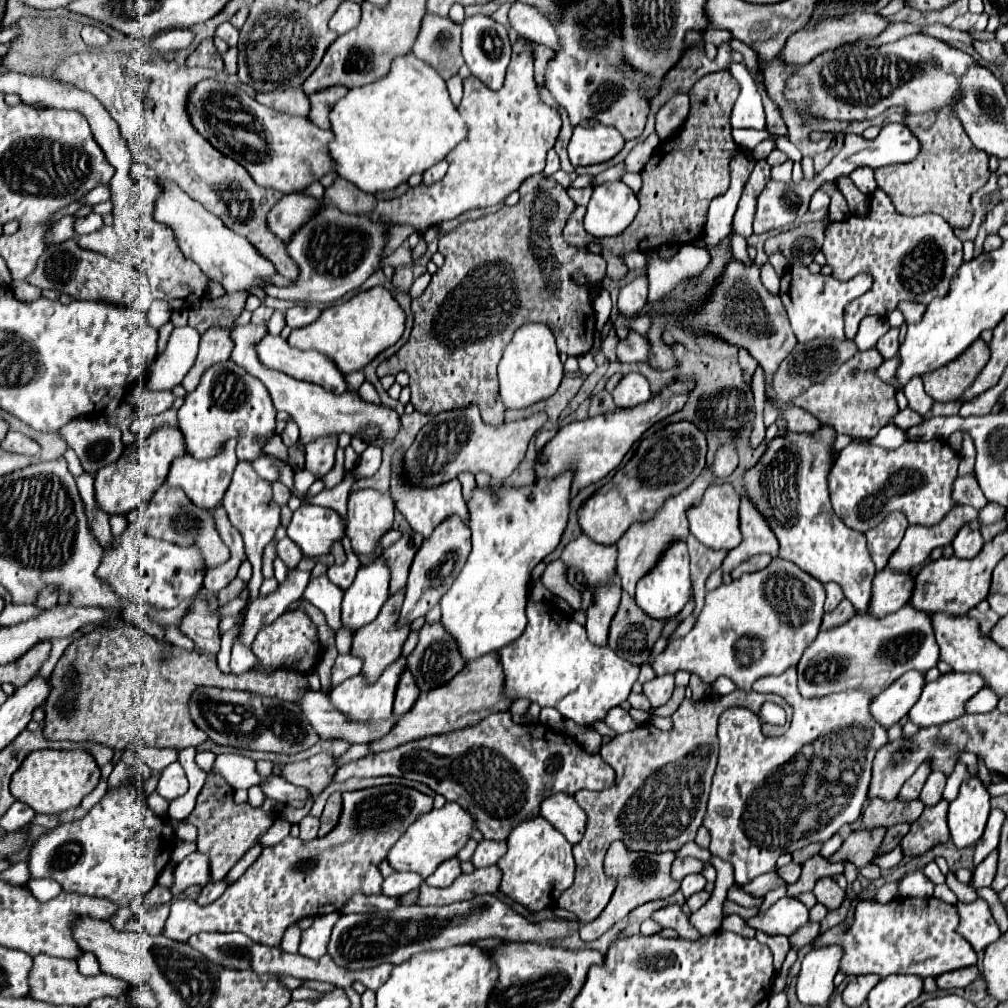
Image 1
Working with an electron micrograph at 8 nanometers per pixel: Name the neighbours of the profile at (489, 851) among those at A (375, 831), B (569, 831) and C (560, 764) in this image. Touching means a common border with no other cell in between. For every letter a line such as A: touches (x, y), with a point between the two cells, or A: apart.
A: apart
B: apart
C: touches (495, 840)

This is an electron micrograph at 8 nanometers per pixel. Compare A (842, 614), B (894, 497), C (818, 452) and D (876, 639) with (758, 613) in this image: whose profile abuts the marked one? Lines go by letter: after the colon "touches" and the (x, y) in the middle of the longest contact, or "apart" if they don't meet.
A: touches (821, 621)
B: apart
C: touches (801, 569)
D: touches (807, 647)

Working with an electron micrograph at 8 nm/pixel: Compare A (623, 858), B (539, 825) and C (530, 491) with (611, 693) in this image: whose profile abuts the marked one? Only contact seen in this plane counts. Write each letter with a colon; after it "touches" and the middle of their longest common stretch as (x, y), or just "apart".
A: apart
B: apart
C: touches (522, 632)

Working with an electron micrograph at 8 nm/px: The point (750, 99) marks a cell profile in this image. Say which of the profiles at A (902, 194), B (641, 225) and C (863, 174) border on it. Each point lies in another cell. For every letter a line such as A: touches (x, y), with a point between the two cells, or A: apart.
A: apart
B: touches (737, 97)
C: apart

